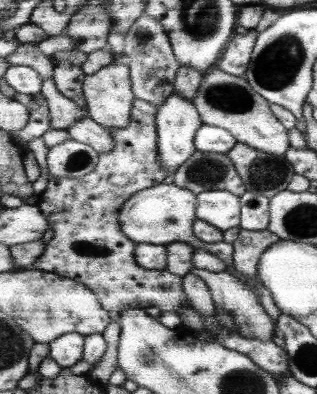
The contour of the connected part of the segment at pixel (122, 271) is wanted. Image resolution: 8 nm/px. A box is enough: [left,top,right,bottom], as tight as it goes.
[29,98,289,377]

